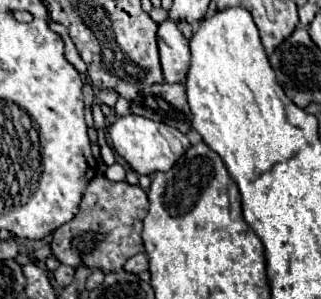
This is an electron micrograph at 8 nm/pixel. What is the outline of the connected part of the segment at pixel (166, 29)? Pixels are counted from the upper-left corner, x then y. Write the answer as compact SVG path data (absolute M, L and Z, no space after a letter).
M167 19L159 25L157 31L157 43L161 53L161 67L163 77L167 83L185 83L185 73L189 69L191 53L189 53L189 41L181 35L177 25Z

